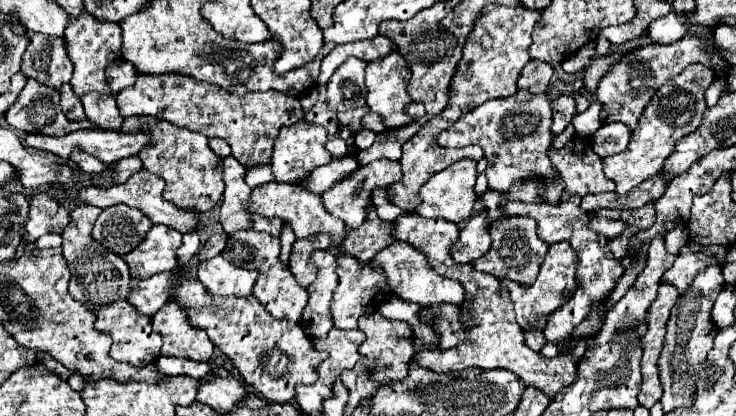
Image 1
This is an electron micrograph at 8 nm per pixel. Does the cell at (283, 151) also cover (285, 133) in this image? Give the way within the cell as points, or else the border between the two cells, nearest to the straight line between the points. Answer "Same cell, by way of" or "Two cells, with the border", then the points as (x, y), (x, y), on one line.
Same cell, by way of (286, 141)

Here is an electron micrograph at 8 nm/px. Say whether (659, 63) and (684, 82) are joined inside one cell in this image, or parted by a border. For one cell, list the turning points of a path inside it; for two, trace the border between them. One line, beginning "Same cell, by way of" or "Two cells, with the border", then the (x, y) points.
Two cells, with the border (632, 131), (635, 130), (648, 102), (654, 97), (660, 86), (663, 86), (670, 78), (682, 72), (690, 64), (699, 62), (710, 68)

